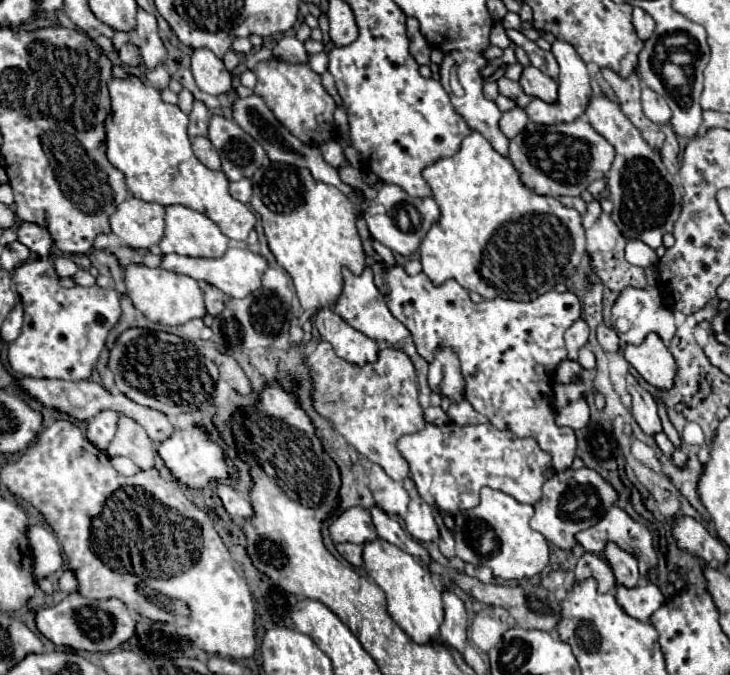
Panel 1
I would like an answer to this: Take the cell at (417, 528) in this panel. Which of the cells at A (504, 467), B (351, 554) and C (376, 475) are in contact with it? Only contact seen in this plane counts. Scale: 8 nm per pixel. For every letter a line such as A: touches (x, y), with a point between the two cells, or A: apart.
A: touches (426, 501)
B: apart
C: touches (407, 506)

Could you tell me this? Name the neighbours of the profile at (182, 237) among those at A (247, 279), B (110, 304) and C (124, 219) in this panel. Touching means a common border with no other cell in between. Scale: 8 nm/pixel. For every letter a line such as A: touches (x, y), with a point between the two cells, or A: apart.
A: touches (197, 256)
B: apart
C: touches (163, 228)

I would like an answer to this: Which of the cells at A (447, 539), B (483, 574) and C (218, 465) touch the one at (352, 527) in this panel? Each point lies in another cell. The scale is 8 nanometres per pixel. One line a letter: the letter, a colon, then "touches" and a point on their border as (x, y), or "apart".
A: apart
B: apart
C: apart

